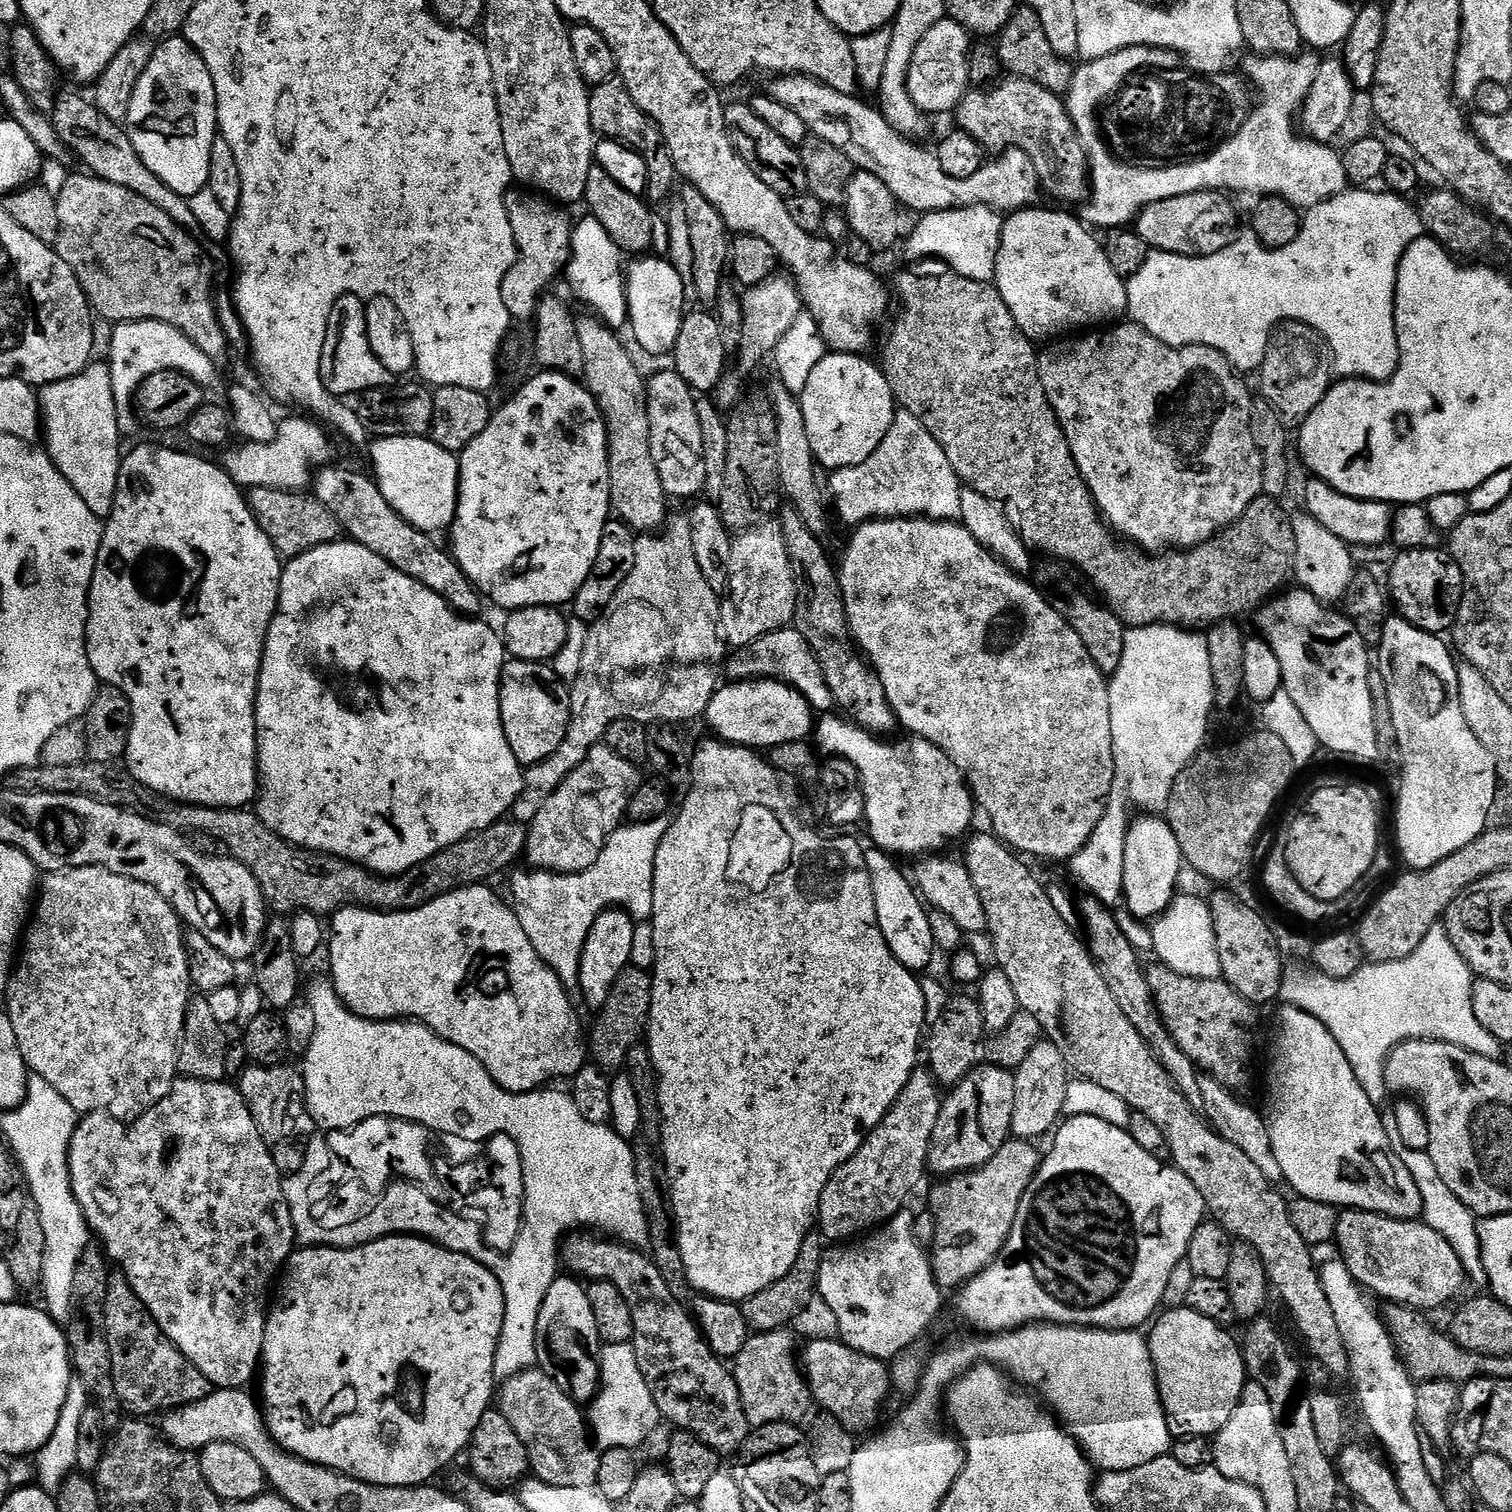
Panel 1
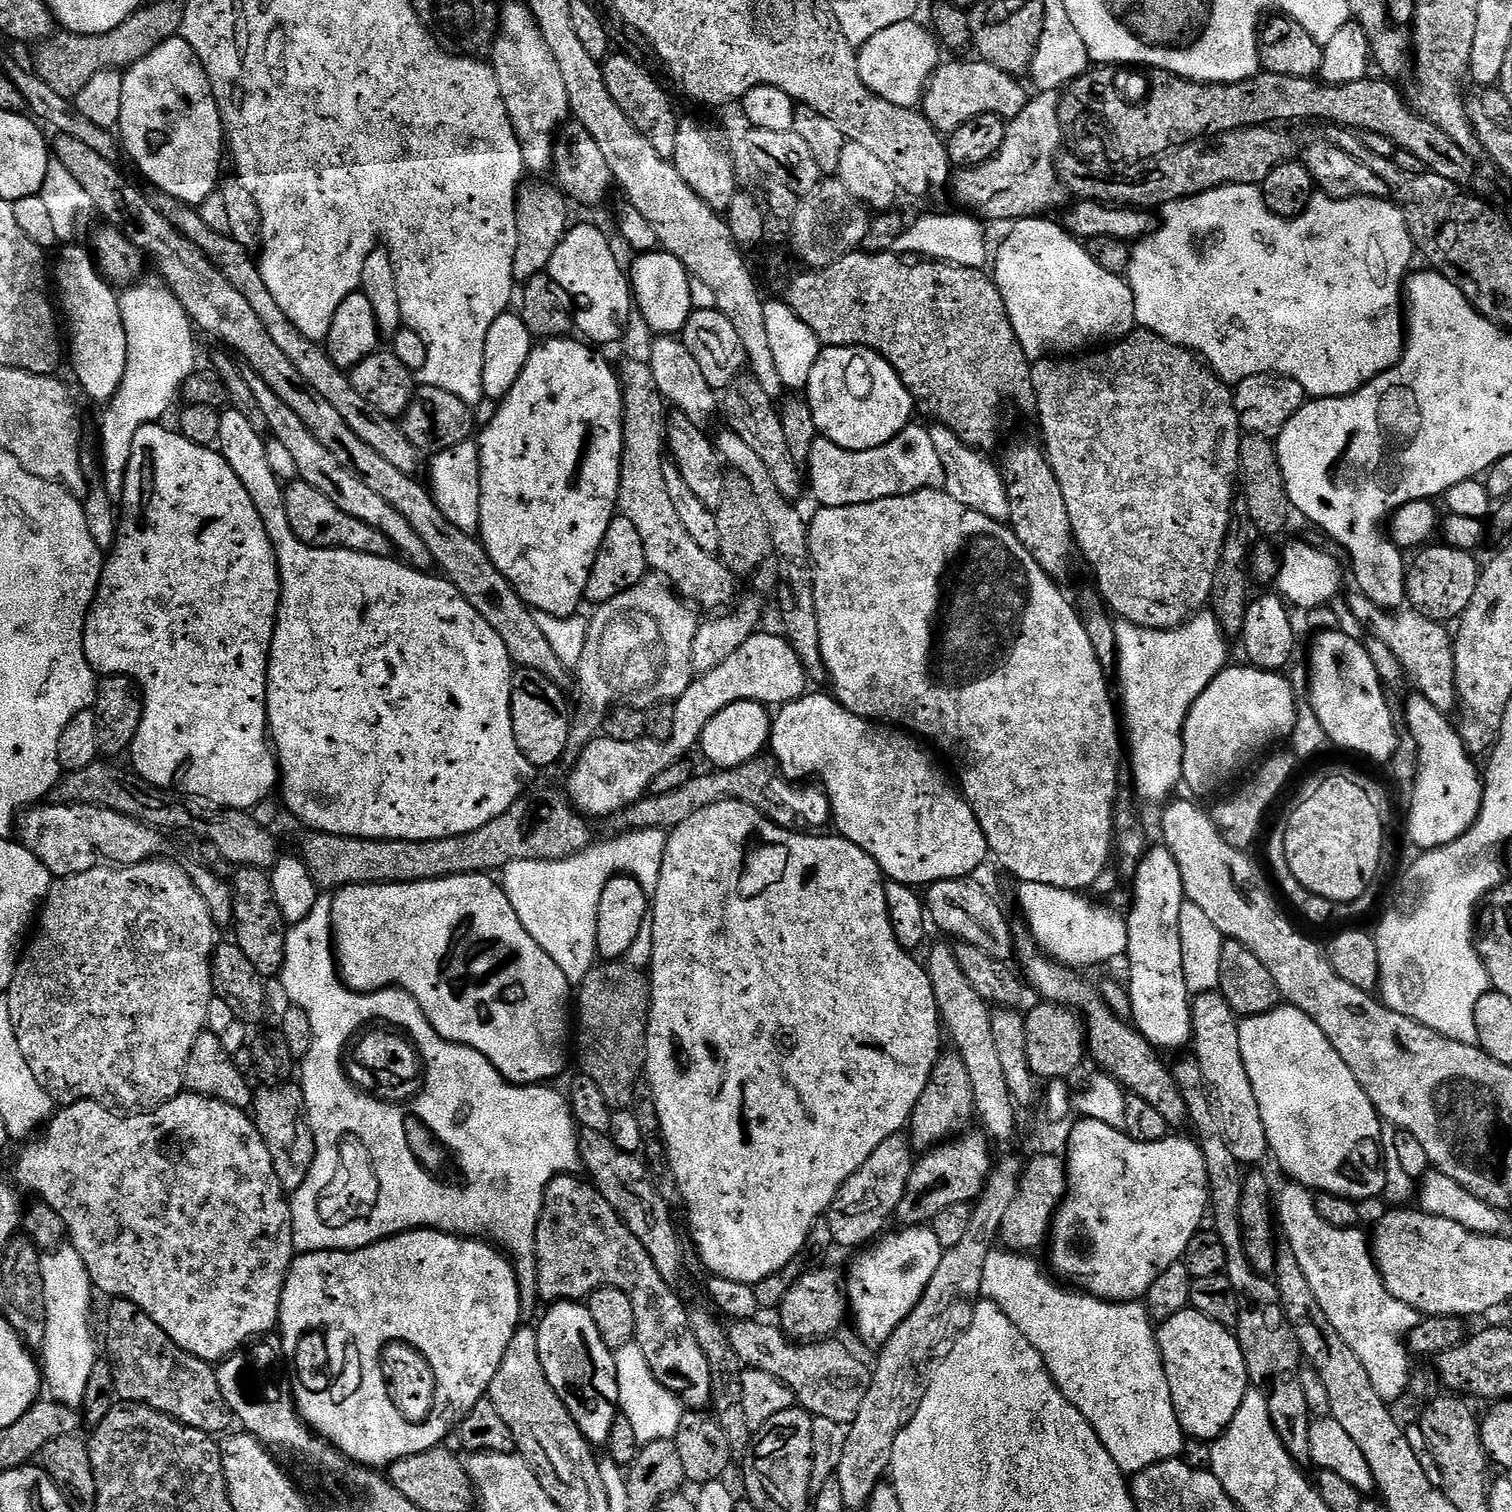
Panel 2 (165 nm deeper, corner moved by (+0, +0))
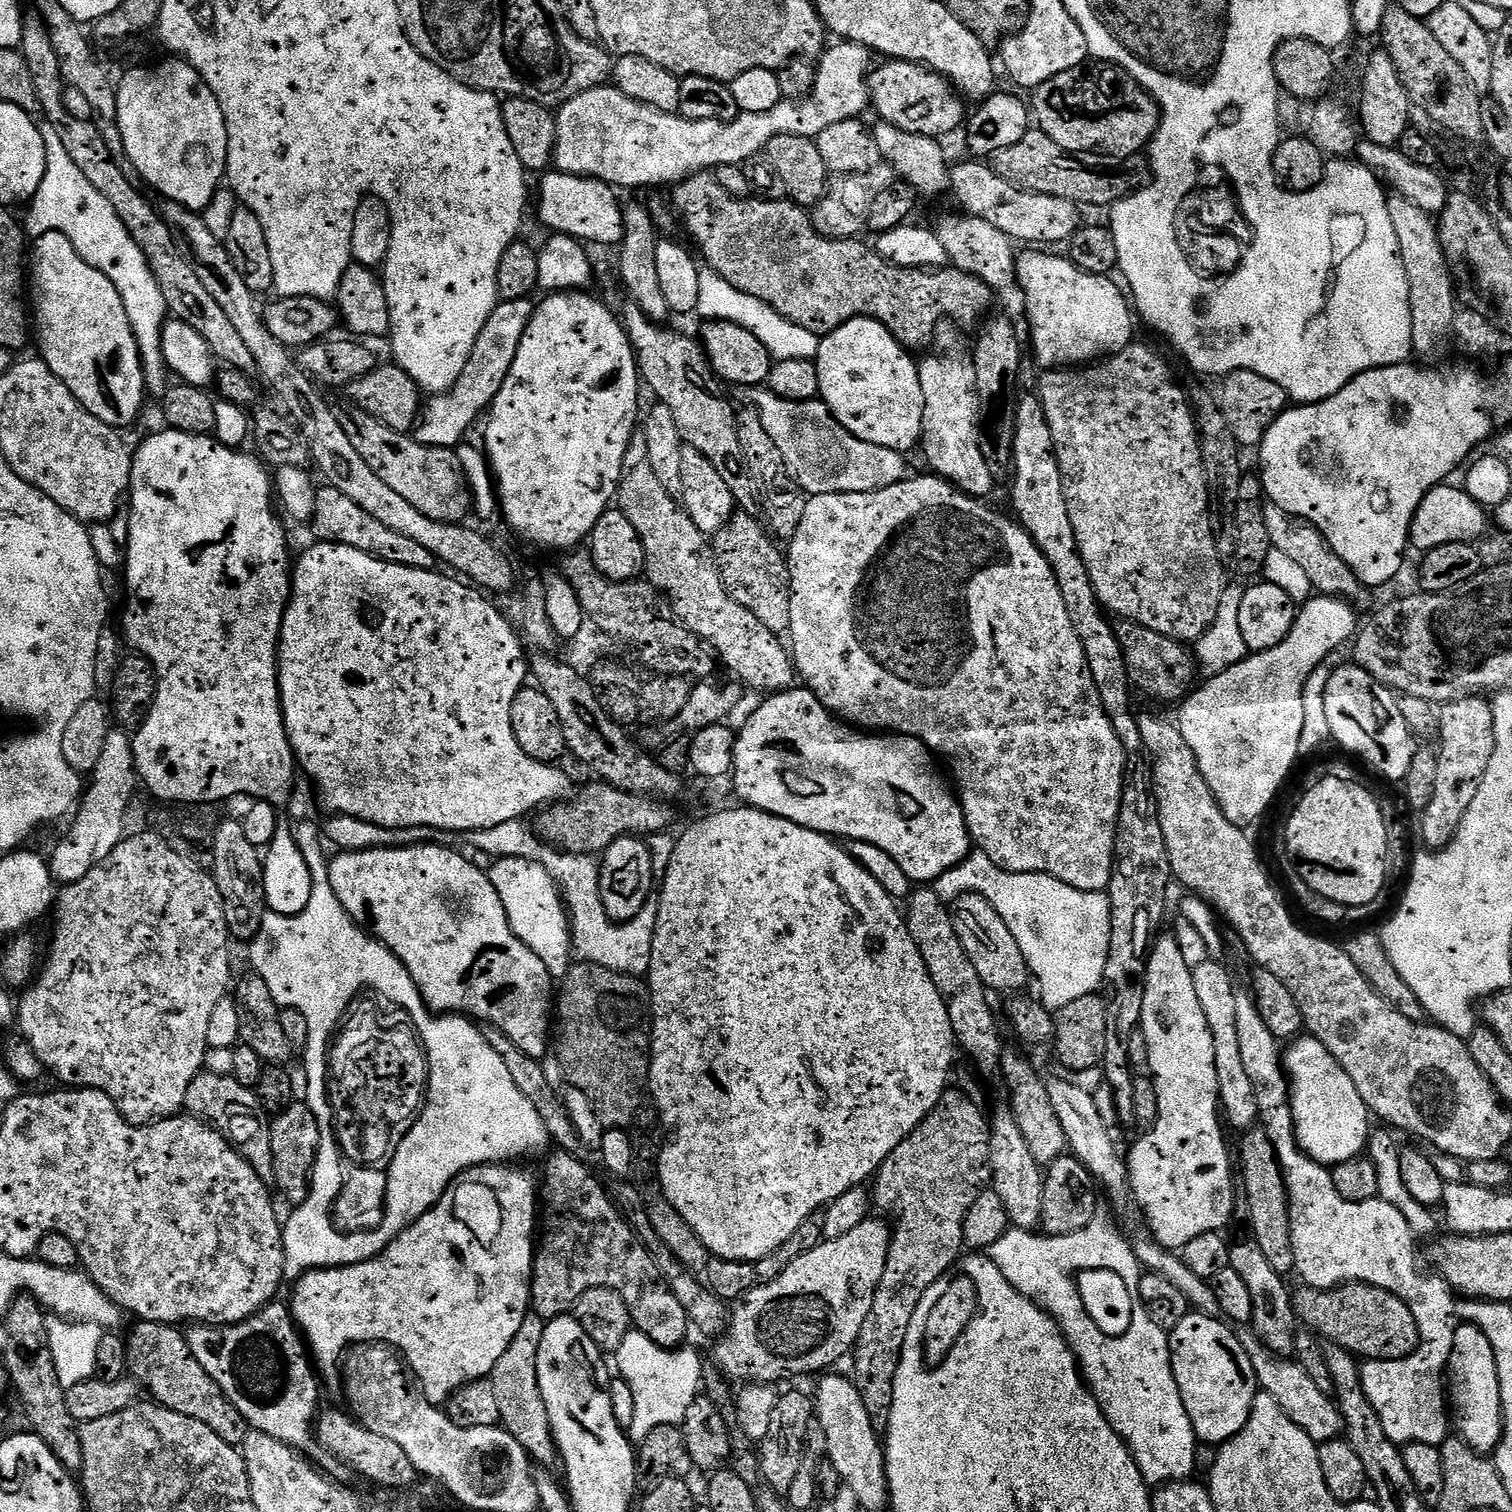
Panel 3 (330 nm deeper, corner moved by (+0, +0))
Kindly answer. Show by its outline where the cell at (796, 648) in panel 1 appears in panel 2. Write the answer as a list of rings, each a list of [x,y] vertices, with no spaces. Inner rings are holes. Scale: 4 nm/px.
[[[758,630],[750,638],[746,638],[746,642],[742,642],[742,646],[738,646],[734,650],[734,654],[730,654],[730,658],[726,658],[726,662],[714,666],[714,670],[699,673],[693,679],[691,686],[674,701],[674,728],[670,738],[665,740],[645,738],[634,742],[617,742],[614,738],[603,734],[593,738],[571,765],[572,773],[568,776],[566,795],[576,807],[577,812],[588,818],[593,818],[592,816],[612,818],[622,809],[628,808],[631,804],[644,798],[651,789],[654,778],[658,774],[662,774],[662,770],[666,770],[666,766],[681,763],[687,757],[684,755],[691,748],[693,751],[699,745],[700,735],[706,722],[710,722],[710,718],[714,718],[714,714],[721,712],[726,706],[734,706],[734,702],[746,702],[747,700],[765,706],[773,706],[772,704],[783,706],[794,702],[799,696],[805,695],[810,687],[808,671],[802,666],[798,654],[794,654],[794,646],[790,646],[790,642],[783,635],[775,636],[772,632],[764,631]]]

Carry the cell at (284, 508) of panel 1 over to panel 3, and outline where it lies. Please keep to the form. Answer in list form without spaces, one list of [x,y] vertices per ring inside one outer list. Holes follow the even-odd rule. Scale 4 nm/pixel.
[[[327,486],[317,487],[314,514],[310,521],[311,528],[317,541],[325,544],[345,544],[362,554],[370,554],[394,566],[432,570],[438,564],[436,556],[430,554],[430,550],[425,550],[420,543],[388,529],[383,522],[378,522],[371,514],[366,514],[362,506],[350,502],[350,498],[342,494],[342,490],[334,490]]]

